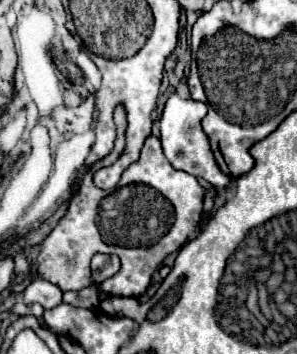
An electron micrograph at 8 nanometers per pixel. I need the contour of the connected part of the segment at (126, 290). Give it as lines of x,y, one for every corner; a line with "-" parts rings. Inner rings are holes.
117,106
117,138
113,148
117,154
111,152
83,174
79,194
71,198
65,216
41,244
41,256
37,256
37,272
41,278
57,284
63,292
89,286
91,258
97,252
105,252
117,254
121,258
121,270
109,278
107,284
101,284
101,292
111,296
141,296
147,290
153,272
163,264
163,260
195,236
203,216
205,190
199,186
195,176
183,170
175,170
167,162
161,150
161,142
153,134
145,140
141,158
123,172
113,194
93,184
93,173
121,154
125,146
125,124
125,108
-
113,240
119,240
119,244
113,244

